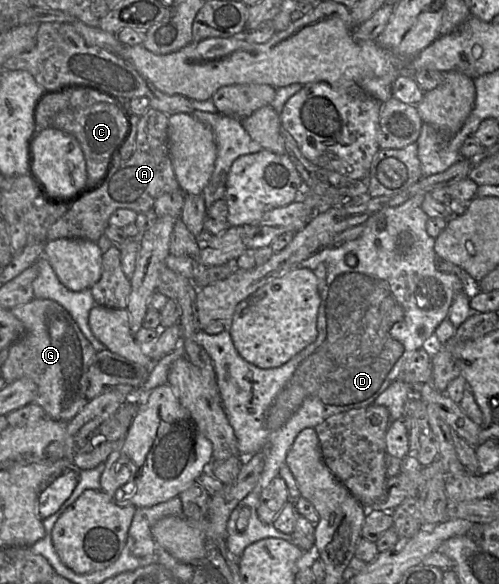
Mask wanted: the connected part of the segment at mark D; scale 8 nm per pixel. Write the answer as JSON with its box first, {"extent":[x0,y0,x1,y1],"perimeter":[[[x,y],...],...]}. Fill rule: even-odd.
{"extent":[195,193,472,558],"perimeter":[[[418,193],[399,206],[387,207],[375,212],[365,221],[365,223],[363,223],[364,230],[357,239],[346,242],[339,247],[324,247],[316,253],[314,253],[313,255],[311,255],[309,258],[301,262],[300,266],[310,269],[318,279],[320,306],[317,317],[317,338],[313,343],[308,345],[306,348],[304,348],[301,352],[296,354],[282,366],[276,368],[262,369],[247,362],[237,352],[233,344],[229,330],[224,330],[223,332],[214,335],[207,334],[204,330],[200,330],[195,334],[196,343],[205,349],[205,351],[208,353],[212,360],[217,387],[221,395],[222,405],[225,410],[228,422],[233,428],[234,434],[237,439],[239,456],[242,459],[245,459],[250,456],[253,456],[258,452],[262,452],[264,454],[264,466],[257,483],[255,484],[254,488],[247,494],[247,496],[245,496],[232,510],[227,521],[227,533],[225,537],[225,543],[228,551],[231,554],[233,554],[234,557],[238,558],[248,545],[264,538],[272,537],[282,539],[285,541],[292,541],[292,537],[290,534],[282,533],[276,530],[272,524],[262,523],[257,516],[257,507],[259,505],[259,498],[262,489],[266,487],[269,484],[269,482],[276,476],[281,477],[286,483],[290,500],[296,500],[300,496],[300,492],[297,487],[296,481],[291,471],[285,464],[287,452],[290,449],[294,439],[299,434],[299,432],[307,427],[314,428],[328,417],[335,415],[337,413],[341,413],[351,409],[367,407],[373,403],[376,405],[384,406],[388,409],[390,414],[390,424],[395,420],[403,420],[405,416],[405,404],[412,396],[411,385],[399,379],[402,366],[405,363],[406,359],[409,358],[415,350],[421,349],[425,342],[430,342],[432,340],[437,326],[443,320],[445,320],[446,318],[450,320],[456,329],[471,315],[472,310],[469,306],[470,300],[463,291],[464,286],[459,277],[454,273],[438,271],[434,265],[435,259],[437,257],[434,251],[435,239],[430,237],[426,232],[426,223],[429,217],[421,208],[425,194],[427,193]],[[404,231],[408,231],[413,235],[414,245],[410,252],[408,252],[404,256],[401,256],[396,252],[395,243],[398,235]],[[348,254],[353,254],[357,258],[357,263],[353,267],[347,265],[345,261],[345,258]],[[423,296],[426,296],[427,302],[434,302],[434,299],[439,299],[440,296],[443,296],[443,303],[439,307],[427,307],[424,305],[426,300],[425,298],[423,298]],[[245,506],[250,509],[250,517],[248,518],[246,528],[243,531],[238,531],[238,529],[236,528],[236,520],[239,516],[241,509]]]}

